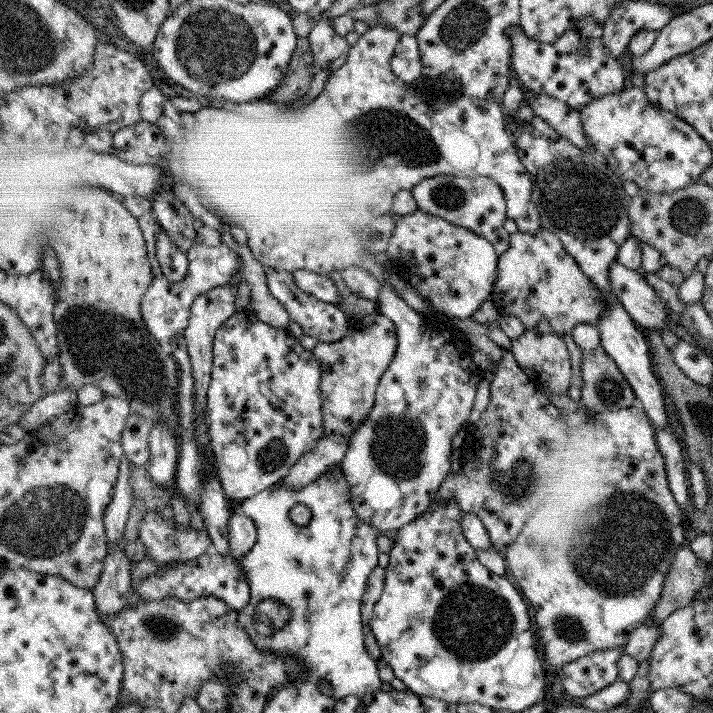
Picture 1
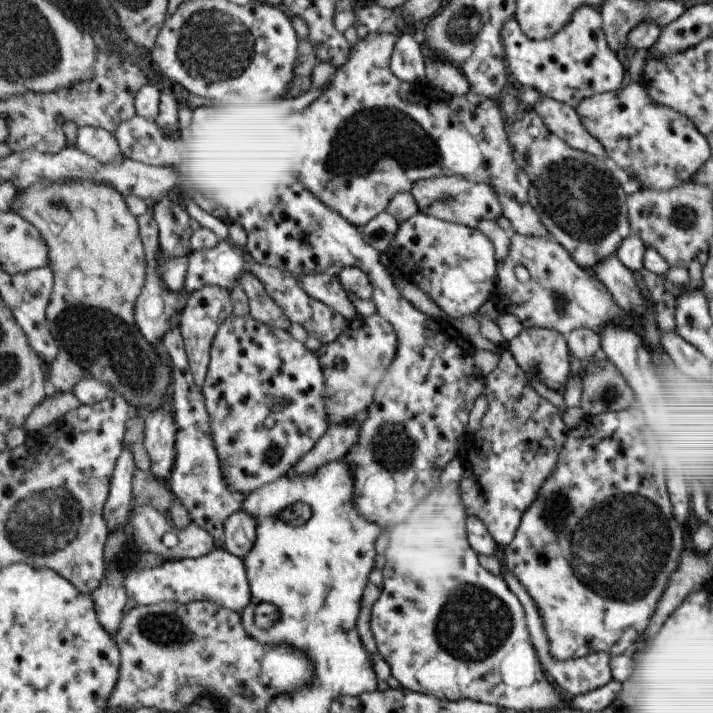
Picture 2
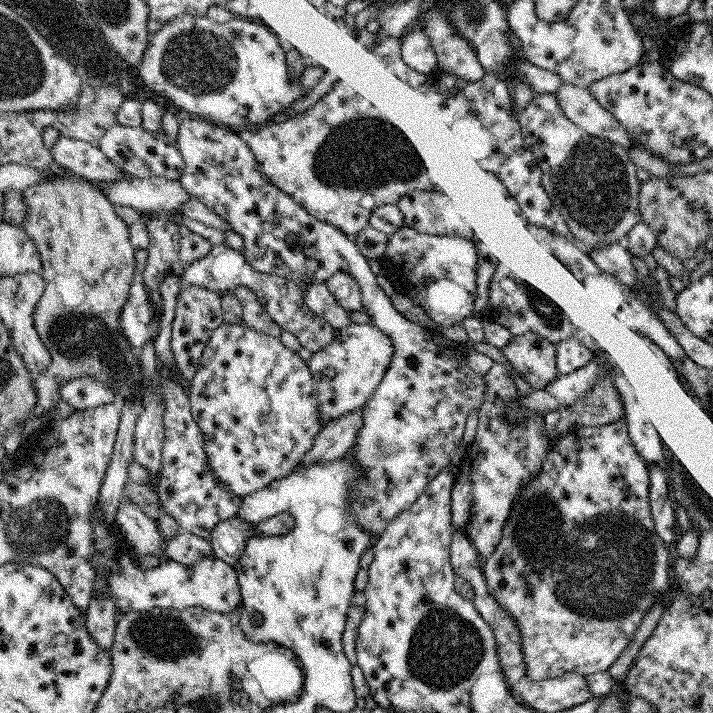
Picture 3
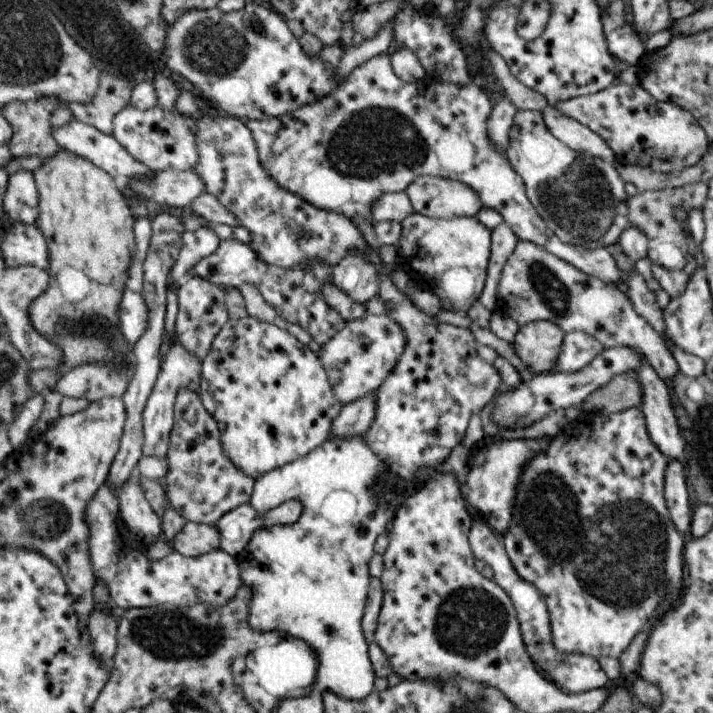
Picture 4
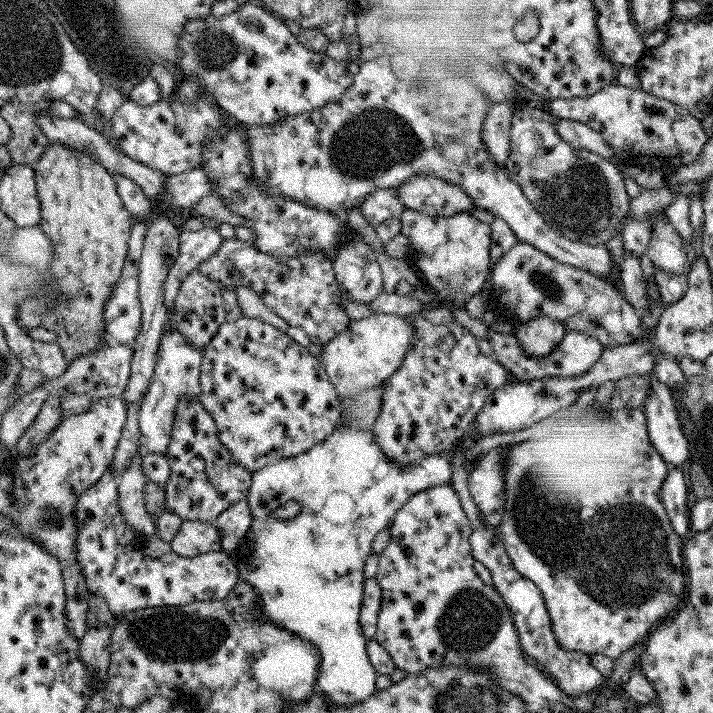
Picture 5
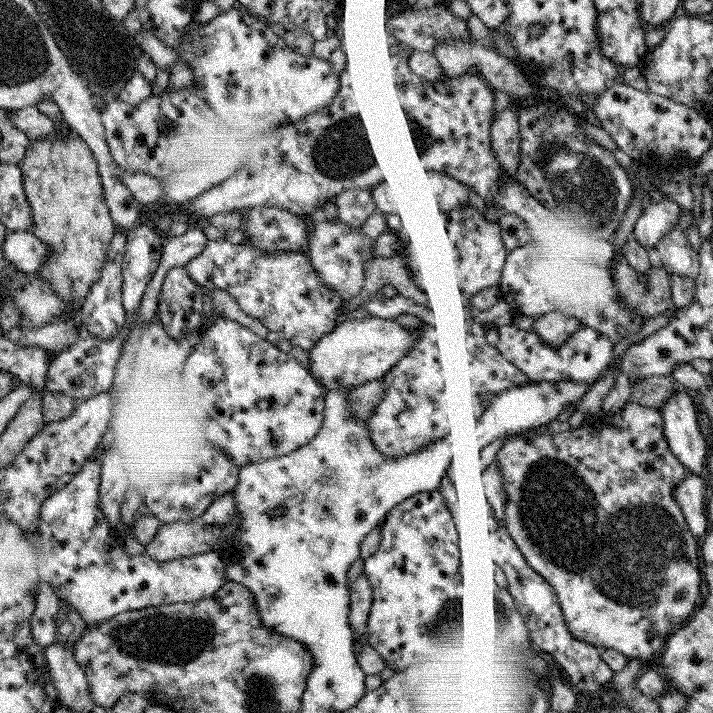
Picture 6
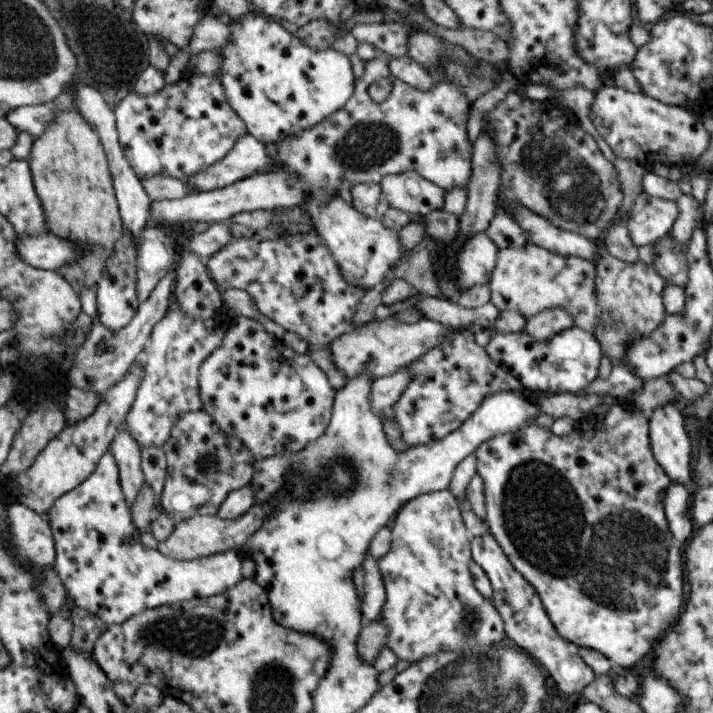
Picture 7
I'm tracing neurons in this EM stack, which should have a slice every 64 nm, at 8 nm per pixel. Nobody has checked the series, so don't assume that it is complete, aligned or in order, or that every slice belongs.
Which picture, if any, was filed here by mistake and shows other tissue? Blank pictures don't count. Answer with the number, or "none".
none

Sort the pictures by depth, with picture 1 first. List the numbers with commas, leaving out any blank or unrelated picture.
1, 2, 3, 4, 5, 6, 7

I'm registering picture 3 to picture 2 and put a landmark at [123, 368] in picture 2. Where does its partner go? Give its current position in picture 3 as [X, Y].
[116, 375]

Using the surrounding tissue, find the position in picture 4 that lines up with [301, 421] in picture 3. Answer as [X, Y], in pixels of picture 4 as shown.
[313, 410]

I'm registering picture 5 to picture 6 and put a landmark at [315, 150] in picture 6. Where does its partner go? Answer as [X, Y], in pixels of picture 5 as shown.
[333, 147]

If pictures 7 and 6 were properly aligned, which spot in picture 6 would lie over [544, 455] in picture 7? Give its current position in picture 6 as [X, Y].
[558, 453]

